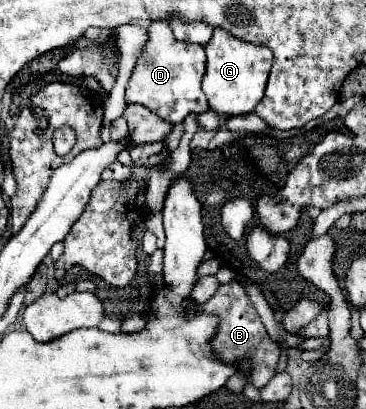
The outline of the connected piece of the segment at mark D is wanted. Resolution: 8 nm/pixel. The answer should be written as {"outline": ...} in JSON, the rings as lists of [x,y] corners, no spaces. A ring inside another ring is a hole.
{"outline":[[[156,20],[148,26],[150,40],[144,52],[136,60],[134,72],[126,86],[126,102],[138,102],[150,108],[154,114],[180,124],[190,112],[206,112],[208,102],[202,92],[202,76],[206,72],[206,52],[200,44],[178,42],[164,20]]]}

